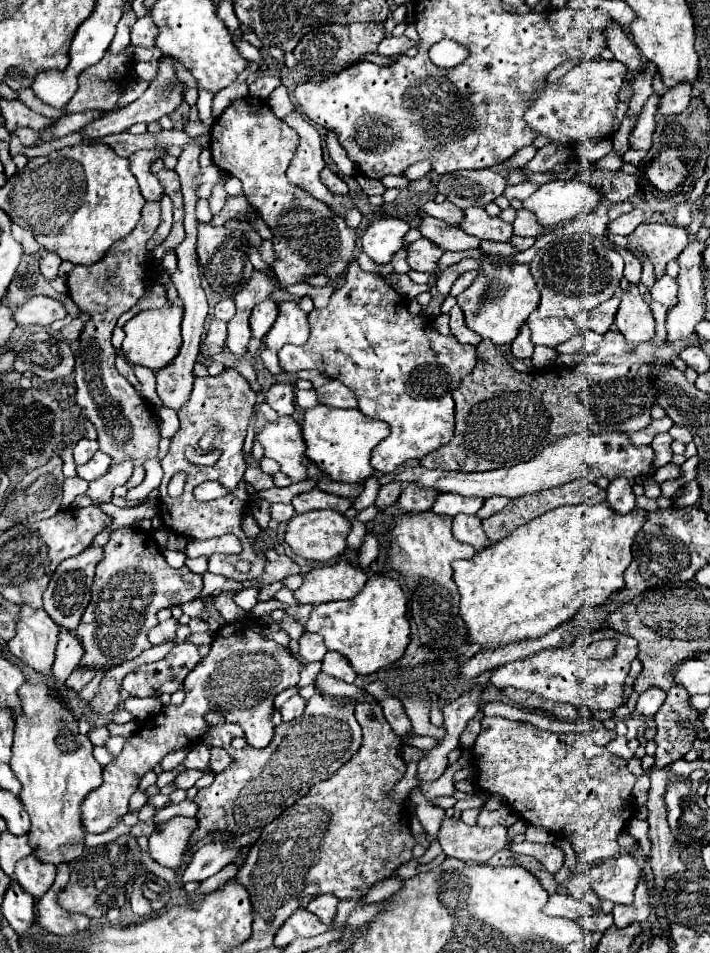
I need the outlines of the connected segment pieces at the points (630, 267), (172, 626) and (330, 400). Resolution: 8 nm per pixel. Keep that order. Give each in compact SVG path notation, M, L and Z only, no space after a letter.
M617 248L617 252L623 256L625 260L625 278L631 282L631 284L639 284L641 280L641 262L627 250L623 248Z
M175 618L165 620L165 622L159 622L155 628L149 630L149 640L153 642L153 646L165 644L165 642L173 642L175 640L175 630L177 630Z
M331 380L327 386L317 390L319 402L327 404L327 406L337 406L337 408L357 408L357 398L355 392L351 388L347 388L345 384Z

